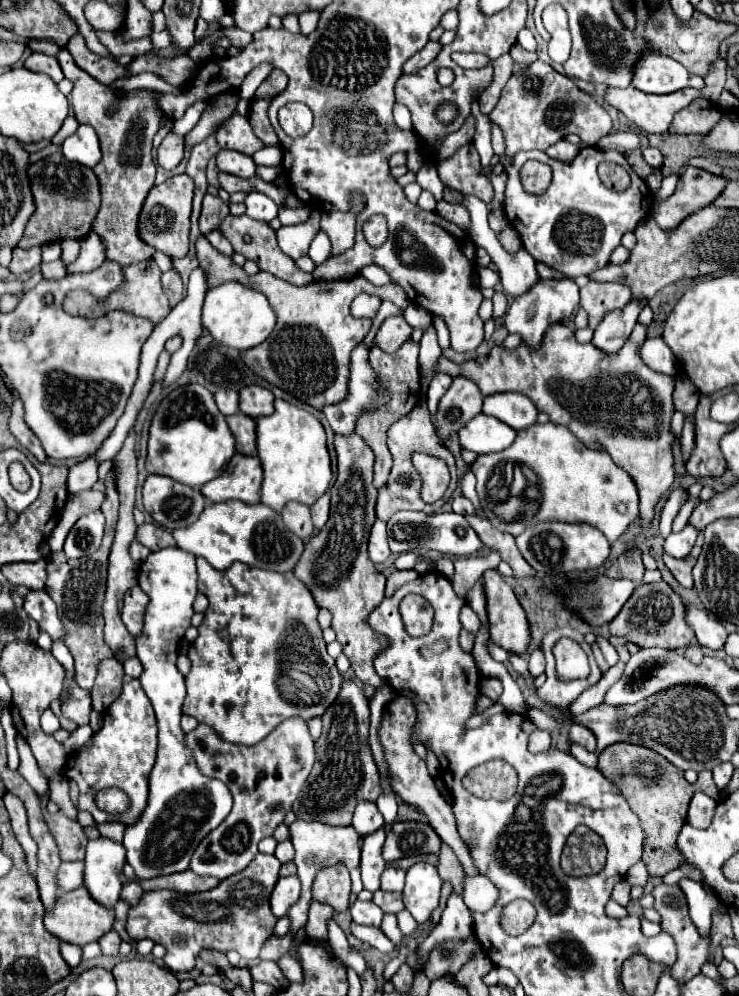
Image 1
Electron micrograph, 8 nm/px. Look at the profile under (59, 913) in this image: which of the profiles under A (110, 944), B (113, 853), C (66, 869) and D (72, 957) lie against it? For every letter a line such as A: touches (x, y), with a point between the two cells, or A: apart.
A: touches (105, 933)
B: touches (94, 899)
C: touches (71, 890)
D: touches (71, 943)

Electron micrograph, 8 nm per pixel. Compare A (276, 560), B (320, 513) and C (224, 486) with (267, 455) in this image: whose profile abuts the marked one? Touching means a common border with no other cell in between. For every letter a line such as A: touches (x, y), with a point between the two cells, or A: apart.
A: touches (270, 507)
B: touches (318, 497)
C: touches (262, 477)

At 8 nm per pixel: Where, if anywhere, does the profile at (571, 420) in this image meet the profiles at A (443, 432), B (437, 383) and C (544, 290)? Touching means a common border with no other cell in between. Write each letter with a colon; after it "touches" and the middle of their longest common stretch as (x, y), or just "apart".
A: touches (473, 381)
B: touches (445, 373)
C: touches (543, 337)

